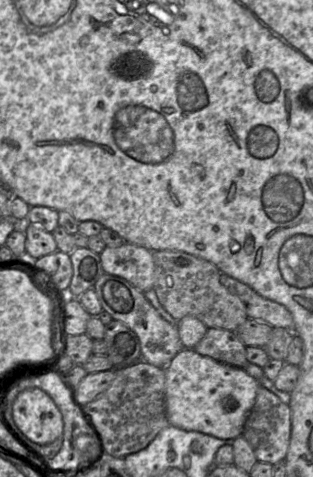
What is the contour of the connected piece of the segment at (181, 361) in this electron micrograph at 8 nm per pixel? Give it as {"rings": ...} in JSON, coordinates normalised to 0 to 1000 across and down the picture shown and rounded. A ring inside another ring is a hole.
{"rings":[[[585,732],[527,769],[530,870],[540,889],[597,904],[748,922],[773,912],[827,811],[827,799],[776,771],[645,746],[620,732]]]}

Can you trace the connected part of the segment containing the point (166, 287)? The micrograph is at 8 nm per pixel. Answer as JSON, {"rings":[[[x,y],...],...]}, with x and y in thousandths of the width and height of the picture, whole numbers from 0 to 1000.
{"rings":[[[581,526],[486,530],[495,553],[489,606],[514,639],[559,671],[617,662],[661,688],[751,694],[792,669],[780,635],[703,591],[706,570],[684,553]]]}

